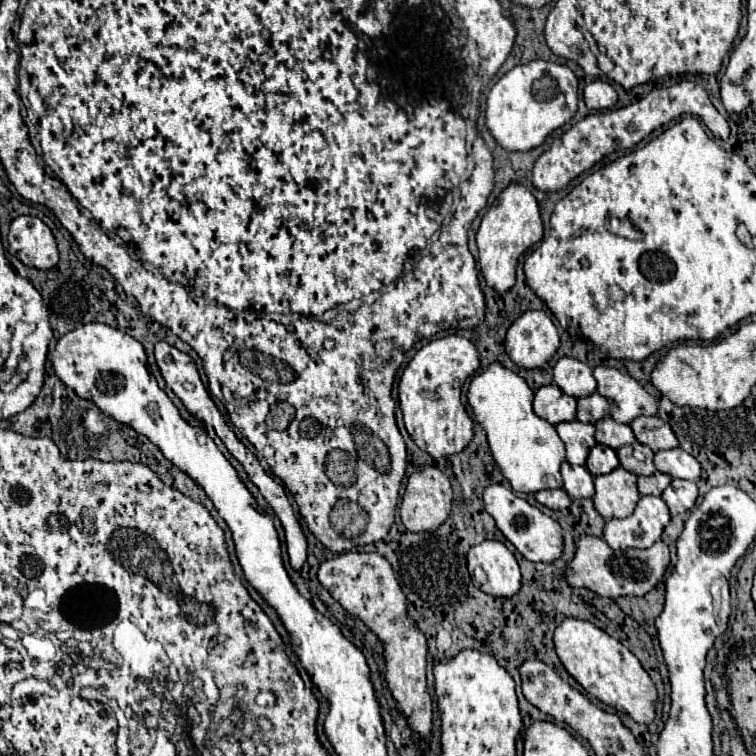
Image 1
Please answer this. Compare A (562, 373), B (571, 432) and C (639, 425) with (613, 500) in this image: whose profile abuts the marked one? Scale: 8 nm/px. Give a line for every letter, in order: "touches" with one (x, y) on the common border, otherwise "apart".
A: apart
B: apart
C: apart

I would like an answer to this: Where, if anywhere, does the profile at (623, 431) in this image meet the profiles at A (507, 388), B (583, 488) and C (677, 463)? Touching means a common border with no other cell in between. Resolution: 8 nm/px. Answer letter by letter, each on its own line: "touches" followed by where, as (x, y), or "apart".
A: apart
B: apart
C: apart

